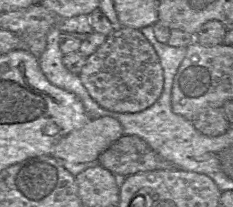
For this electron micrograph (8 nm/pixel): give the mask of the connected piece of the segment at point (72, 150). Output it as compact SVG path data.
M113 117L89 119L83 127L63 136L55 144L52 156L75 164L97 161L122 135L122 126Z

